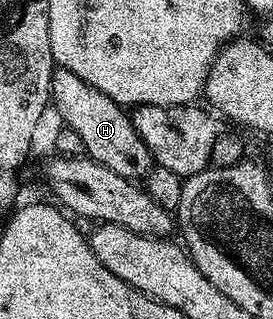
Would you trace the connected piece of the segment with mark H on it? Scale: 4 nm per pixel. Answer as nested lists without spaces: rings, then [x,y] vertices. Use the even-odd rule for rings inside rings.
[[[57,66],[52,72],[50,103],[54,111],[56,107],[57,113],[60,114],[59,122],[74,129],[74,133],[82,137],[84,155],[87,158],[93,159],[98,165],[106,165],[110,173],[118,173],[118,177],[133,181],[143,180],[152,170],[152,154],[146,149],[142,137],[138,137],[131,116],[121,104],[106,97],[106,93],[86,85],[86,81],[82,81],[74,73]]]

